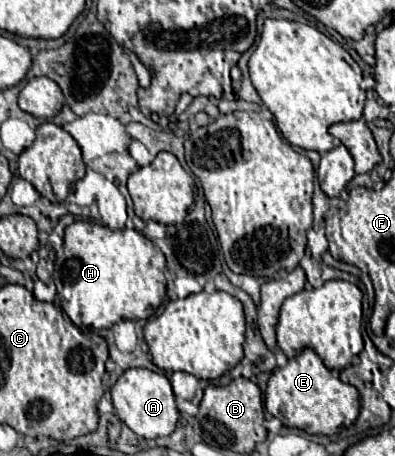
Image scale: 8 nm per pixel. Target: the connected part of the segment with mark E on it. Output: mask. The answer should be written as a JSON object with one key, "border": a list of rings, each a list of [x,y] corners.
{"border":[[[306,348],[296,358],[288,360],[286,366],[272,370],[268,388],[264,394],[266,410],[288,428],[298,428],[308,434],[336,434],[342,426],[352,426],[360,414],[358,390],[344,384],[340,378],[322,364],[314,350]]]}

